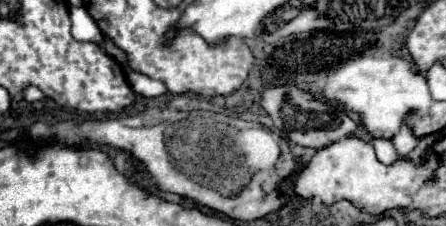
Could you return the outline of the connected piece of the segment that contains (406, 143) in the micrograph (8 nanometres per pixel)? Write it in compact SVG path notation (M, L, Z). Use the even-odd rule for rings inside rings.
M402 127L402 129L400 129L400 133L392 137L392 143L394 143L394 147L396 147L396 151L398 151L398 153L406 155L408 151L412 151L412 149L416 147L418 139L412 135L412 131L408 131L408 127Z

